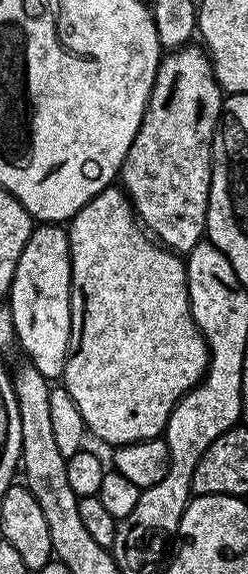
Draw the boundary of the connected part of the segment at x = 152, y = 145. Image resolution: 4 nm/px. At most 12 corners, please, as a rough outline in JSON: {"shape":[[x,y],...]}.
{"shape":[[206,49],[160,61],[121,186],[167,249],[204,241],[223,99]]}

